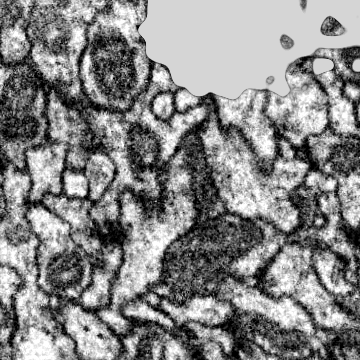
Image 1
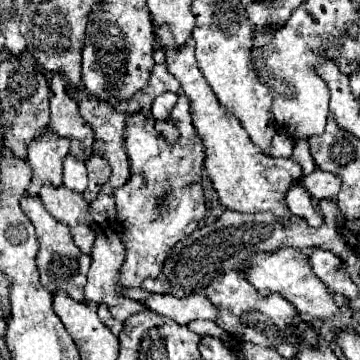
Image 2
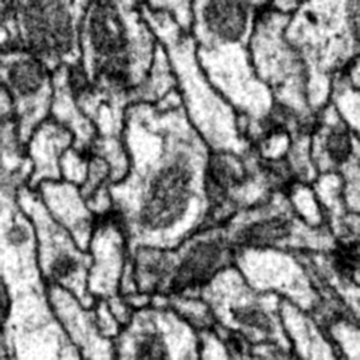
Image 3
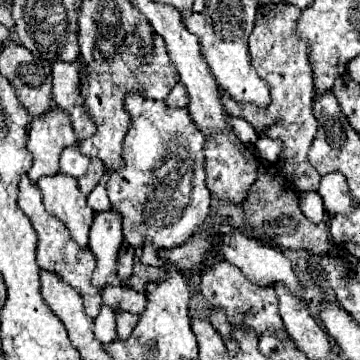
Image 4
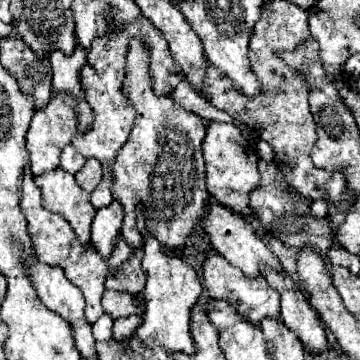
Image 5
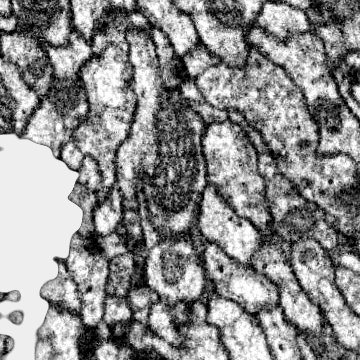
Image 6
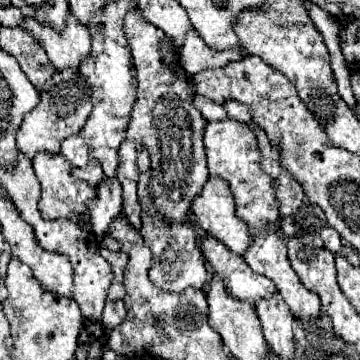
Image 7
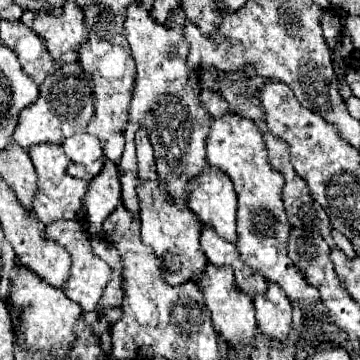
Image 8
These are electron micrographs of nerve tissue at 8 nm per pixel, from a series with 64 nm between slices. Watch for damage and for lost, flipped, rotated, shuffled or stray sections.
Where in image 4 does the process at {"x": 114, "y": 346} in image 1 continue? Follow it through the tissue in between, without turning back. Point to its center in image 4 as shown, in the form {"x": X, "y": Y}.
{"x": 66, "y": 304}

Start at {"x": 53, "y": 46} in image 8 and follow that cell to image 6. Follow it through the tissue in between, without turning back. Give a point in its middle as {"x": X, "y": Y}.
{"x": 67, "y": 62}

